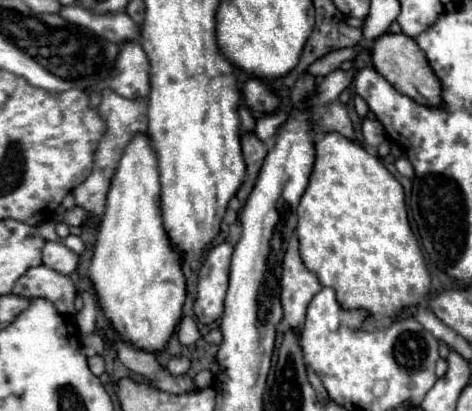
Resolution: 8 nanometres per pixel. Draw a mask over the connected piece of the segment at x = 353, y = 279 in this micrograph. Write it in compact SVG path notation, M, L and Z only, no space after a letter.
M329 132L321 142L315 144L315 164L309 178L309 186L297 206L297 238L299 254L303 264L315 272L323 286L337 292L337 300L343 308L367 308L371 318L363 324L365 330L383 328L393 322L399 308L407 308L405 316L411 314L411 306L419 304L429 294L431 278L419 250L417 238L411 232L403 186L395 176L381 164L381 160L367 152L363 146L351 142L345 136Z

